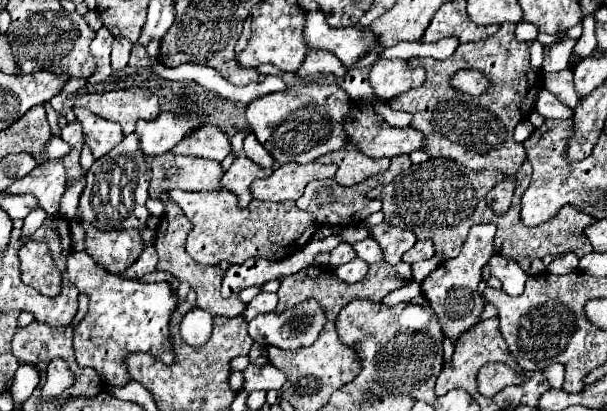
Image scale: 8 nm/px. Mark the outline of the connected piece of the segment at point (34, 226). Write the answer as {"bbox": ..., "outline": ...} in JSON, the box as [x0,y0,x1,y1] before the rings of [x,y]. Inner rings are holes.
{"bbox":[21,207,49,239],"outline":[[[37,207],[35,211],[31,211],[31,213],[25,217],[25,221],[23,221],[21,237],[23,237],[23,239],[27,239],[29,235],[33,235],[33,233],[35,233],[43,223],[45,223],[47,215],[49,215],[49,213],[45,213],[41,207]]]}

